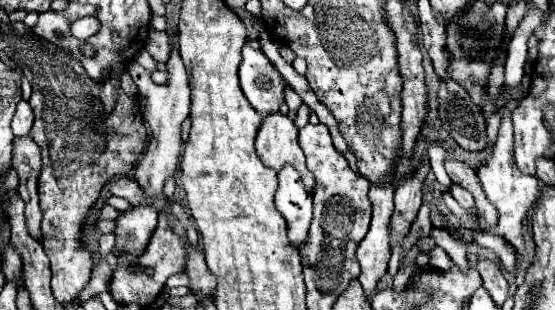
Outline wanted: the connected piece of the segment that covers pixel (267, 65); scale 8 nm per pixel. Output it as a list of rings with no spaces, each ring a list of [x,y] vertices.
[[[244,45],[240,65],[240,87],[250,105],[260,115],[278,111],[278,107],[284,103],[286,85],[286,79],[278,73],[278,69],[266,59],[260,49]]]

